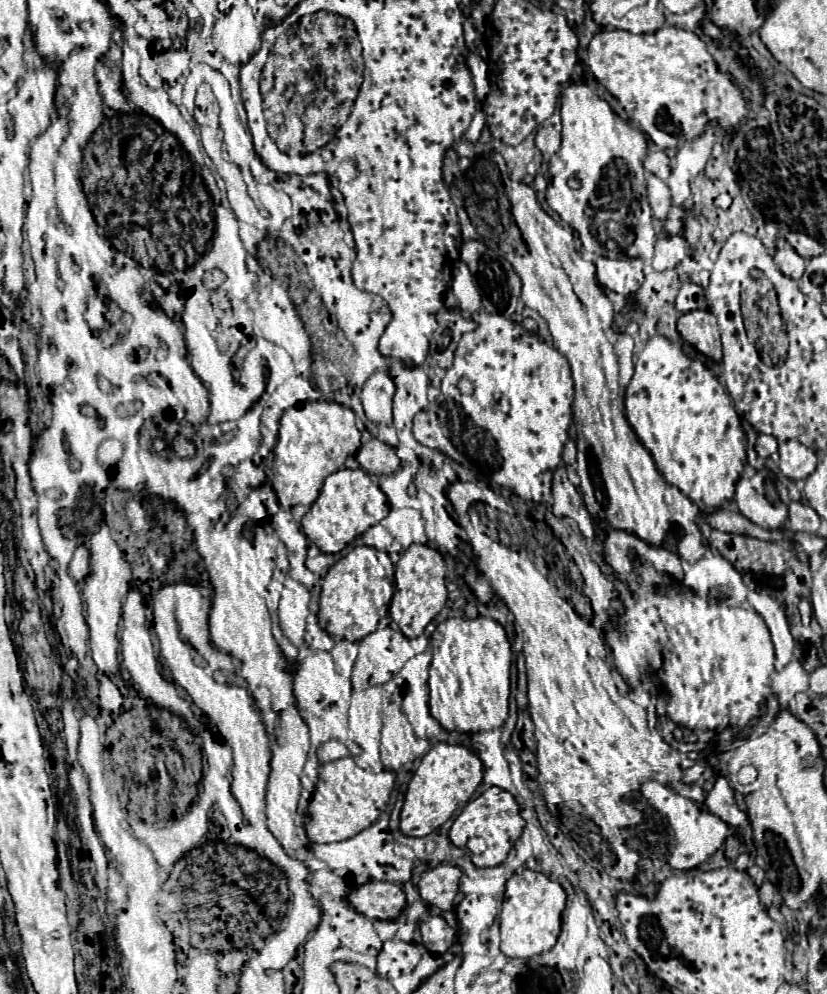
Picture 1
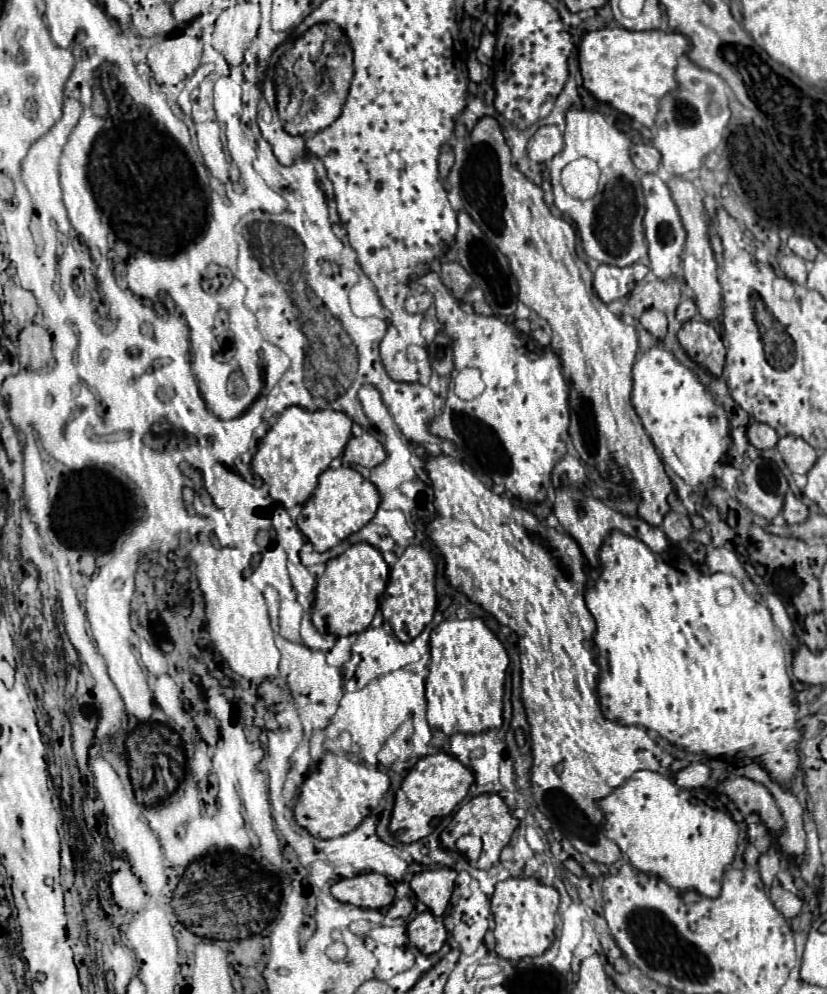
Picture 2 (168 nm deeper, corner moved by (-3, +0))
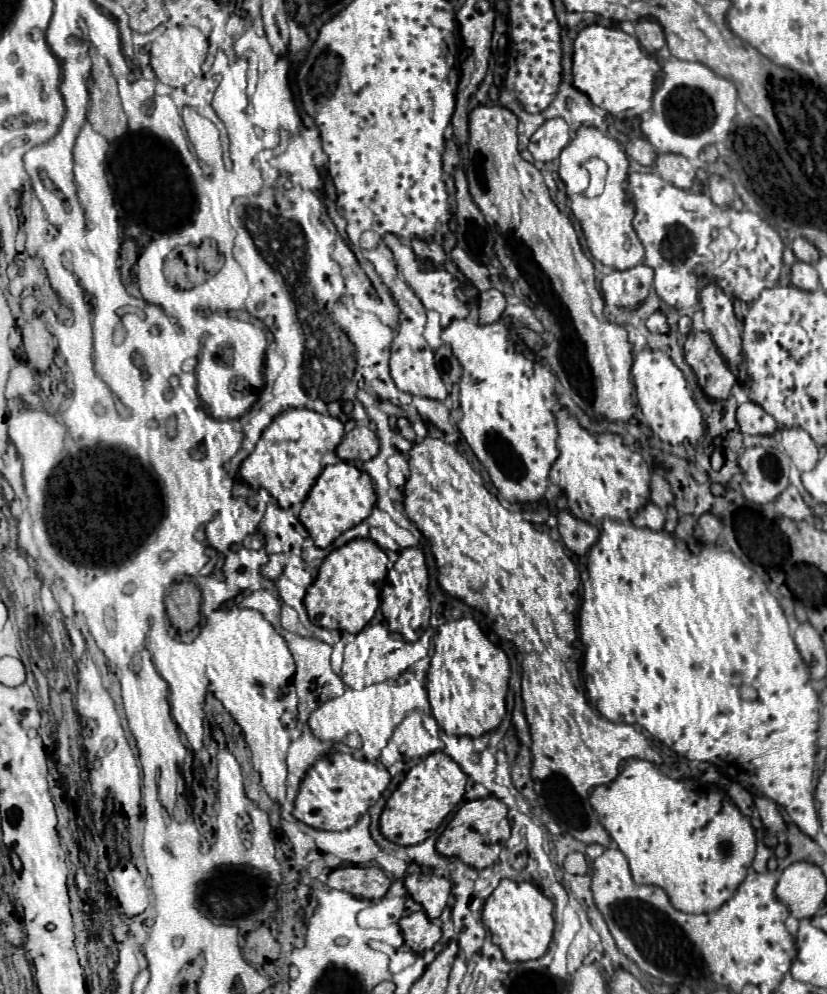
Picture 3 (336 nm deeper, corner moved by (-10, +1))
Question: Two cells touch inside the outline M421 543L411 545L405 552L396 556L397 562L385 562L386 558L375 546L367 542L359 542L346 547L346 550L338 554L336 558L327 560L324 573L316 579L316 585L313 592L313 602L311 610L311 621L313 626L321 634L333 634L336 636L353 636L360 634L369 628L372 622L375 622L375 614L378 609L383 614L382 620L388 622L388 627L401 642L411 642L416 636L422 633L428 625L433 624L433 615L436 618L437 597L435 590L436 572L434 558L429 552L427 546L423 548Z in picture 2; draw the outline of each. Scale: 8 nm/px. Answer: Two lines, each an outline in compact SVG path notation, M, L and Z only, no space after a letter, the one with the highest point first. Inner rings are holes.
M359 542L358 544L352 544L351 547L346 547L346 550L338 554L336 558L327 560L324 573L316 579L311 610L313 626L321 634L333 634L338 637L353 636L364 632L372 622L375 622L380 598L389 580L390 562L385 562L383 558L386 558L385 554L377 550L375 546L371 546L367 542Z
M421 543L416 545L411 545L406 548L405 552L396 556L397 562L395 564L391 562L390 571L389 571L389 580L387 581L387 587L380 598L379 609L381 614L383 614L382 620L388 622L388 627L395 634L401 642L411 642L416 636L422 633L422 630L425 629L428 625L433 624L433 615L436 618L436 606L437 606L437 597L435 590L436 583L436 572L434 563L434 558L429 552L427 546L423 548L420 546Z

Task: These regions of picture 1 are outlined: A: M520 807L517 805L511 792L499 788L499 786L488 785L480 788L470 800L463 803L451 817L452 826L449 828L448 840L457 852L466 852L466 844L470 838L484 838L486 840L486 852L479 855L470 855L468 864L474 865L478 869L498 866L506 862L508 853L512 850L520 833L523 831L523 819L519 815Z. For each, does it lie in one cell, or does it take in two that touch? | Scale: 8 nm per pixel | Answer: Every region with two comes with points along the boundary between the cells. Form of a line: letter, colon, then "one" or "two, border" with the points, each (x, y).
A: one

